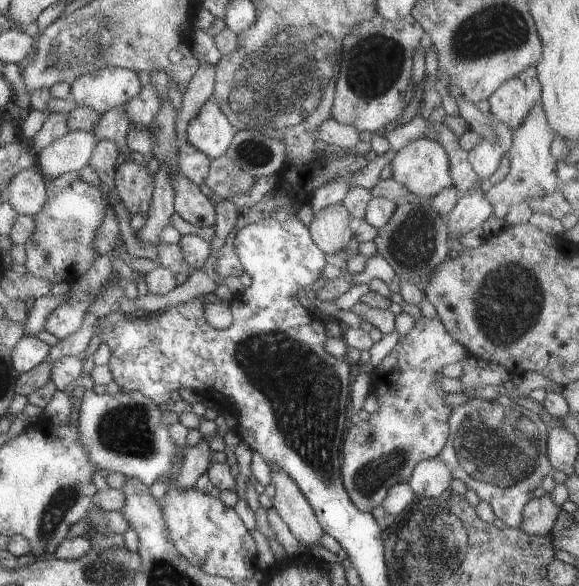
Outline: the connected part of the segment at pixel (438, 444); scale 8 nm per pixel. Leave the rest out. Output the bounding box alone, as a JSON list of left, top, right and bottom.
[341,317,470,513]

